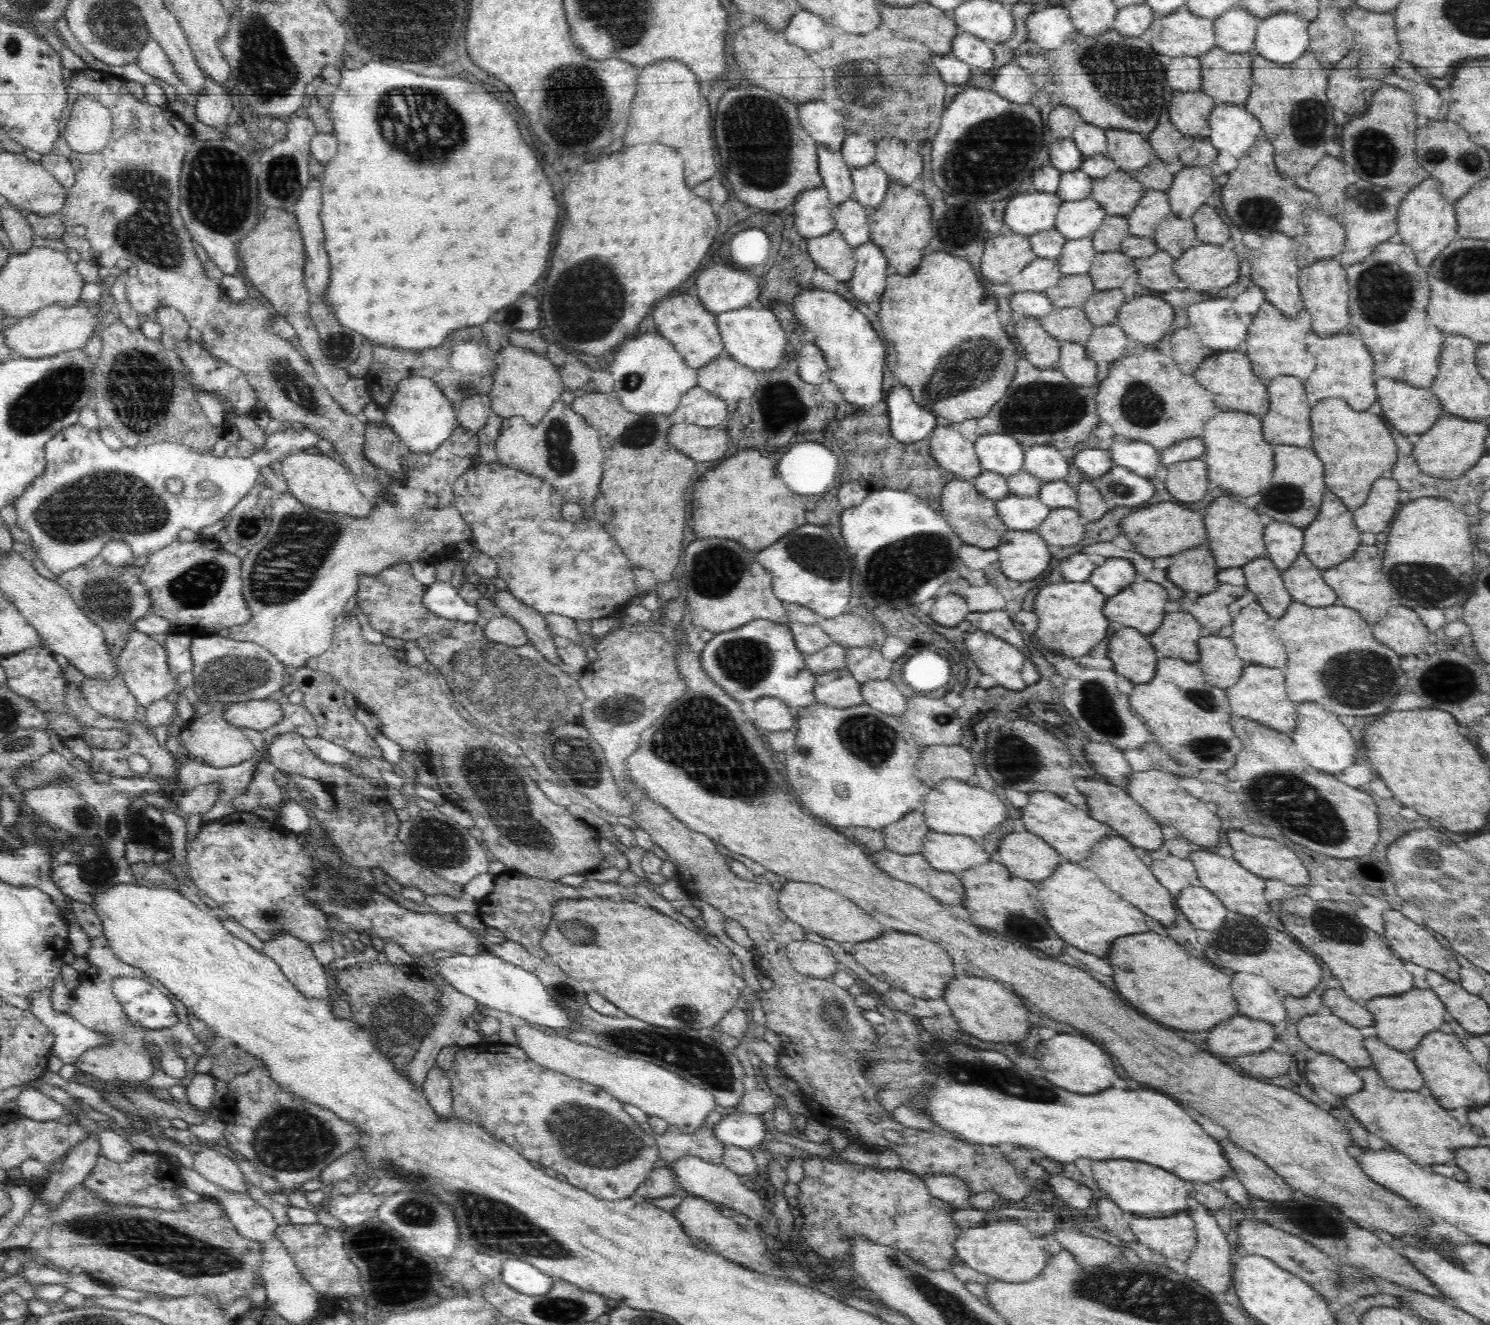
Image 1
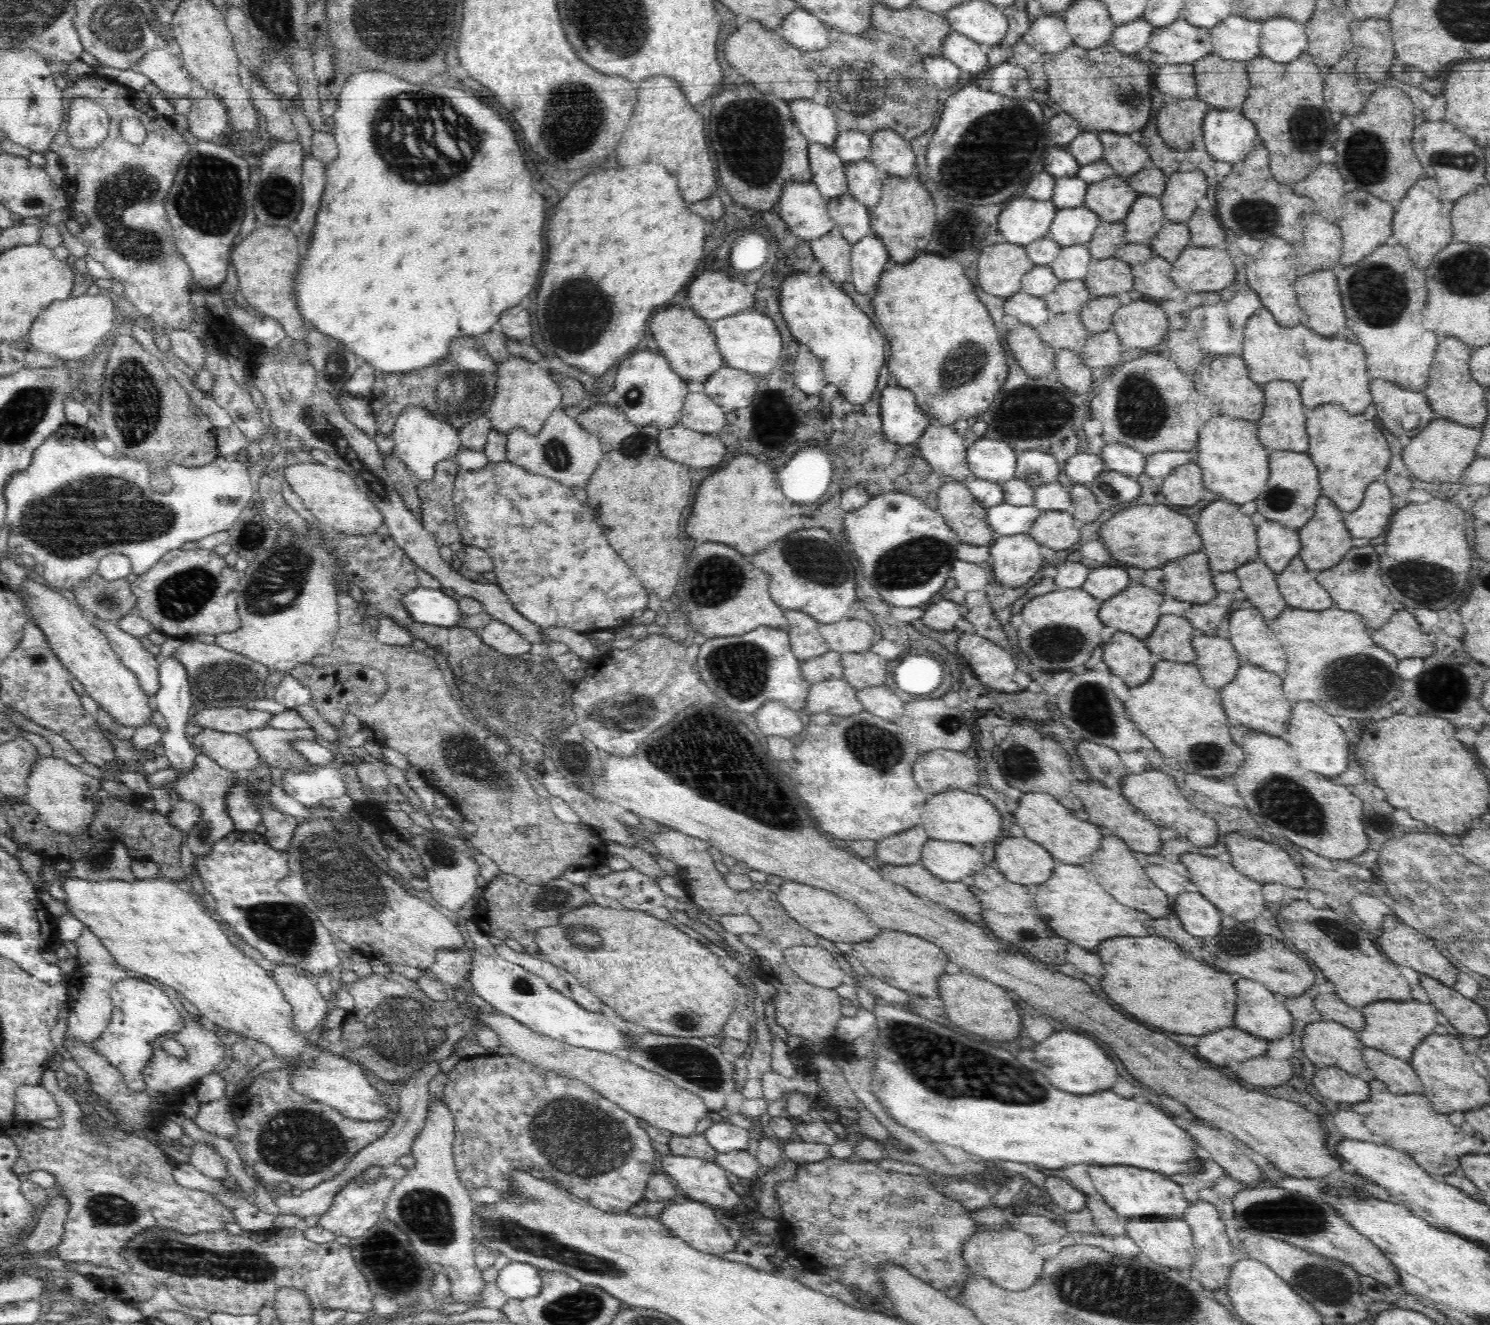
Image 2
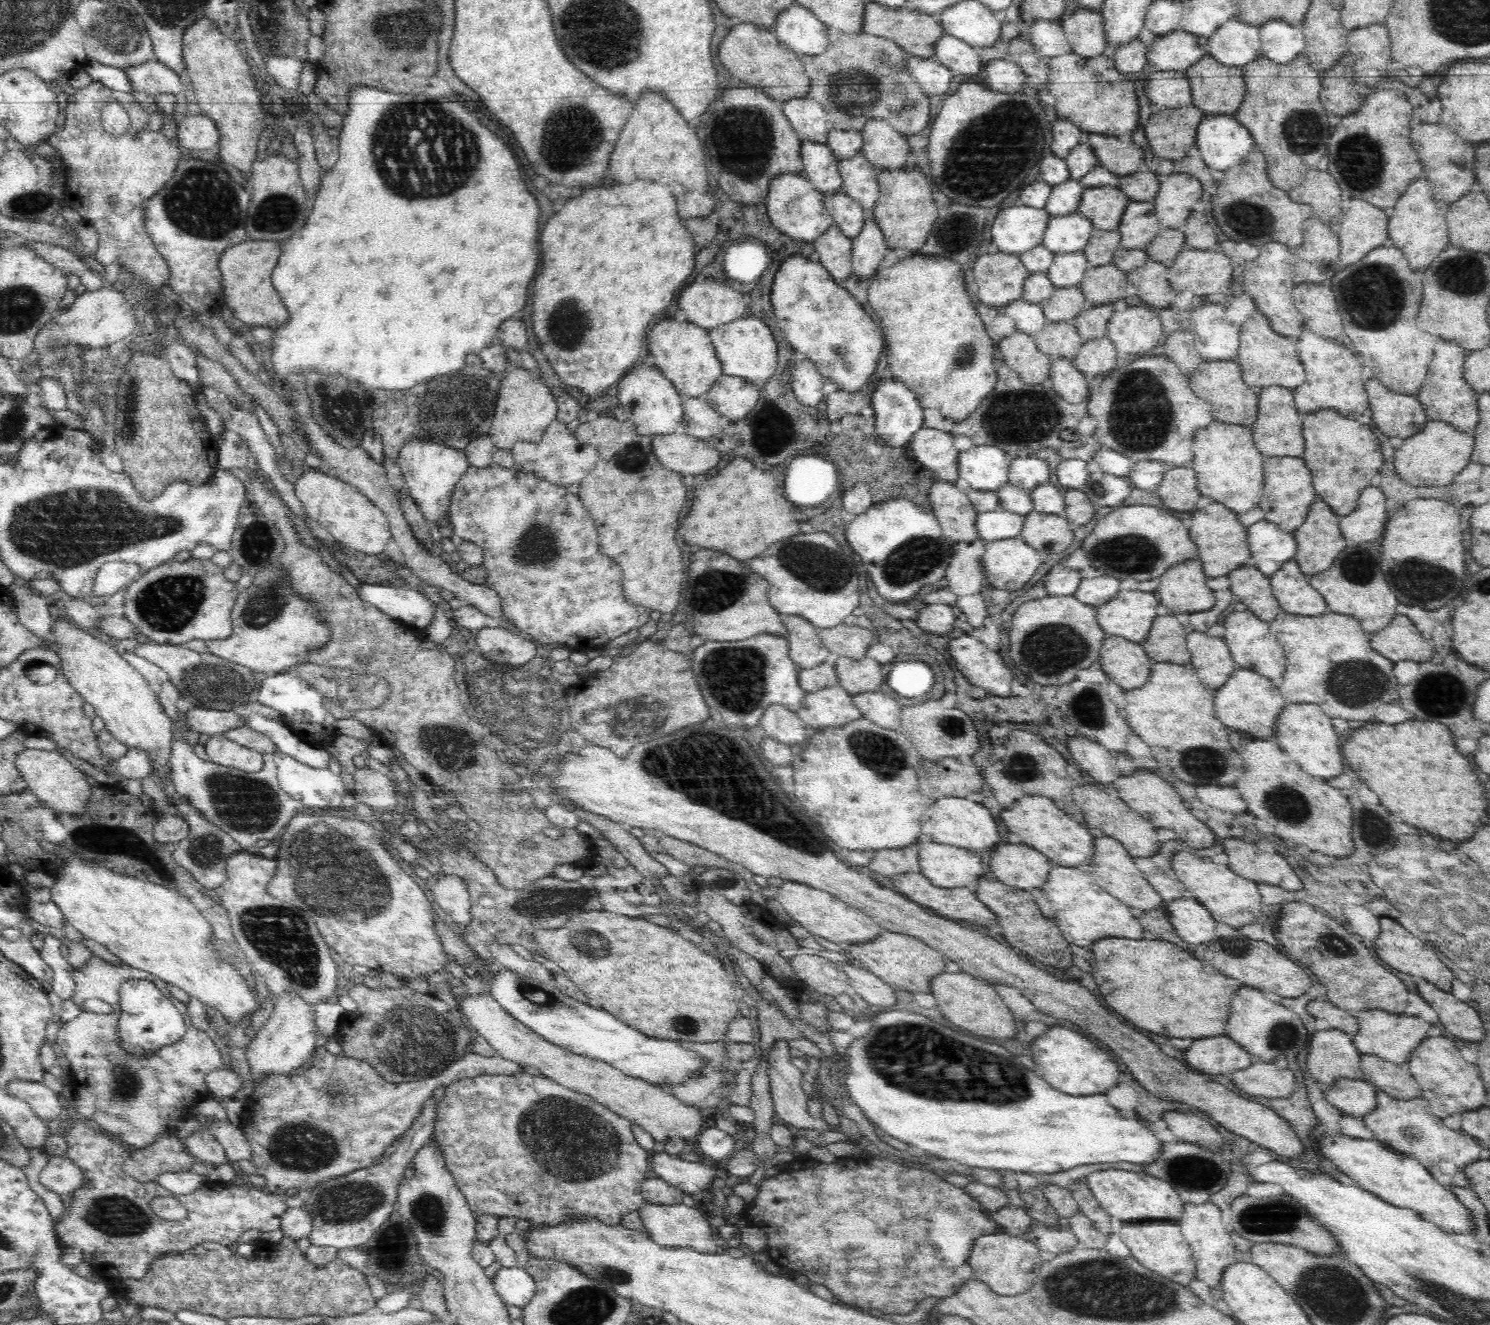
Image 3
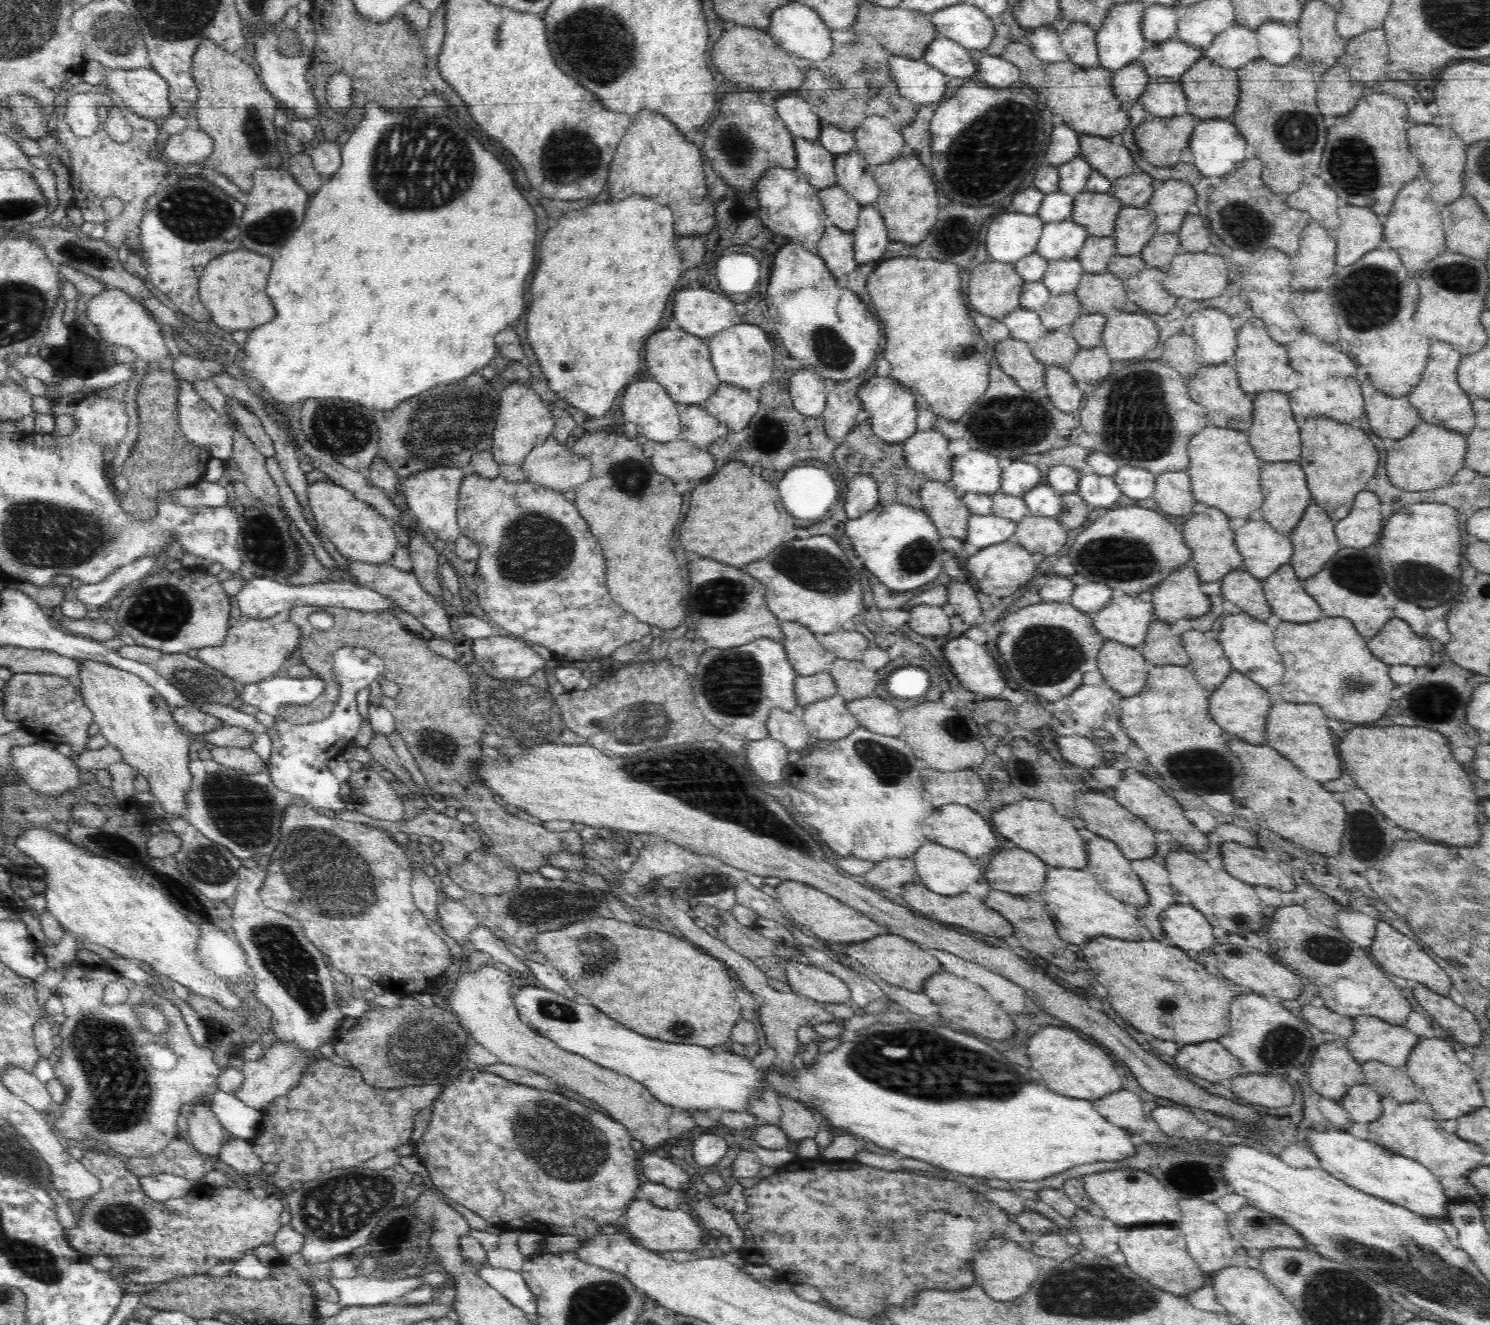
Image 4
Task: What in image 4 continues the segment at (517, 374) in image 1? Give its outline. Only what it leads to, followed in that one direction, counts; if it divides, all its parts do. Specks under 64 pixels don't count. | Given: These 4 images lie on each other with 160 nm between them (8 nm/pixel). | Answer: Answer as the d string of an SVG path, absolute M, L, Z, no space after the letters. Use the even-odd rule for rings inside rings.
M510 382L501 387L499 414L492 432L491 453L500 464L521 465L534 446L542 444L554 430L553 413L528 383Z

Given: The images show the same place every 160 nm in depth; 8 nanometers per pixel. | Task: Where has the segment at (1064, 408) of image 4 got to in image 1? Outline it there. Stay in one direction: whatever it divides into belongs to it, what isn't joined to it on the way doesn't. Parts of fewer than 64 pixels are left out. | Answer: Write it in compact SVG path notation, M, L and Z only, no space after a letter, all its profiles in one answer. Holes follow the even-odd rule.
M1066 342L1061 345L1060 352L1056 366L1070 382L1078 386L1096 383L1096 361L1087 355L1084 345Z

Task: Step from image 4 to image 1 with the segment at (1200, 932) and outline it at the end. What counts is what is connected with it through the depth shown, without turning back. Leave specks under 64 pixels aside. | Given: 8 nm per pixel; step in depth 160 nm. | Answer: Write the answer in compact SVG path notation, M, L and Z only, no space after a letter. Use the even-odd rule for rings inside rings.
M1190 885L1183 888L1177 904L1191 924L1202 931L1211 932L1226 918L1227 908L1213 892L1204 887Z

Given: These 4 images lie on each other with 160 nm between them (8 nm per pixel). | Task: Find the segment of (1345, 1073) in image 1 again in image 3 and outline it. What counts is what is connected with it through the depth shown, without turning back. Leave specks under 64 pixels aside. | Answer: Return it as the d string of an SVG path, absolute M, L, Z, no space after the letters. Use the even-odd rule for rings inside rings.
M1340 1078L1324 1092L1326 1100L1344 1114L1364 1117L1376 1108L1376 1088L1365 1079Z

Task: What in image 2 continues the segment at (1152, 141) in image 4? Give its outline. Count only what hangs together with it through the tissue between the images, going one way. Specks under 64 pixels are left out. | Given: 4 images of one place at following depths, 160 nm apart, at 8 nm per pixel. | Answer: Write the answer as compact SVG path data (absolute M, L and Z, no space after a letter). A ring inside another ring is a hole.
M1196 96L1184 100L1167 100L1156 116L1156 130L1164 144L1182 152L1203 135L1205 116L1213 109Z

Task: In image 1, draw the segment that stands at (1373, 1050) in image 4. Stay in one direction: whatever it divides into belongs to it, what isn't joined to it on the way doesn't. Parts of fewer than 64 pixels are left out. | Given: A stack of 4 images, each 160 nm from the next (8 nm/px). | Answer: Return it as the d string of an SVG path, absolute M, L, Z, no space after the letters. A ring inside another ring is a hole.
M1412 988L1402 994L1381 996L1363 1002L1374 1017L1374 1030L1386 1046L1411 1053L1415 1046L1428 1034L1438 1030L1444 1023L1444 1003L1432 989Z

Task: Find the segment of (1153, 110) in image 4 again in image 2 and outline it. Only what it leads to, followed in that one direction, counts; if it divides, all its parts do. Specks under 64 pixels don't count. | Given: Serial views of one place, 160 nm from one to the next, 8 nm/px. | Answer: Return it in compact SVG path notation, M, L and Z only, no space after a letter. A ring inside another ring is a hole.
M1193 63L1166 64L1153 74L1154 86L1167 100L1184 100L1196 94Z

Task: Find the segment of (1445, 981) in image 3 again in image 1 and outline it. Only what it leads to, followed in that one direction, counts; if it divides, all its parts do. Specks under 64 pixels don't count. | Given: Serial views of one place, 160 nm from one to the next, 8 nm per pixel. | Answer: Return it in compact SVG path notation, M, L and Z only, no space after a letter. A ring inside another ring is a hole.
M1394 908L1384 911L1383 919L1385 933L1382 935L1382 939L1387 943L1387 946L1396 957L1405 962L1414 962L1418 966L1424 966L1428 971L1433 970L1444 975L1448 980L1458 982L1461 966L1456 961L1455 953L1438 943L1436 937L1431 934L1430 930L1414 924L1412 920L1402 915L1398 910L1394 910Z

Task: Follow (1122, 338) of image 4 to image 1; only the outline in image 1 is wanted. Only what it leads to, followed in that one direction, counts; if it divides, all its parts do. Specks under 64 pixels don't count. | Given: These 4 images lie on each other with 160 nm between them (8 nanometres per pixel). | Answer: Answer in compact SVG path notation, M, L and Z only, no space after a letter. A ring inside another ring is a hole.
M1138 296L1132 302L1125 303L1119 310L1116 322L1128 335L1130 340L1136 341L1139 345L1154 344L1165 334L1173 331L1174 307L1166 303L1162 298L1152 296Z

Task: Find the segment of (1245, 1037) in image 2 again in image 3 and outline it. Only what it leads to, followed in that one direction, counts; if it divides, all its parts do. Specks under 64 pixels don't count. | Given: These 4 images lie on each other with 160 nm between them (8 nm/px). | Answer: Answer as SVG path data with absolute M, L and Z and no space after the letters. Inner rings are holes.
M1226 1036L1196 1040L1186 1050L1184 1060L1190 1068L1208 1074L1234 1072L1256 1062L1256 1058L1253 1058L1247 1050Z

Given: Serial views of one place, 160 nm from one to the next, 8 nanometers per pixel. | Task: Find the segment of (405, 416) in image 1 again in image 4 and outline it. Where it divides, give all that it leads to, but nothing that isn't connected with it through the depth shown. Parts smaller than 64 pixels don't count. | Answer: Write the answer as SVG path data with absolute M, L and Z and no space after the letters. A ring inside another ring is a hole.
M426 468L416 472L414 476L401 479L401 488L406 496L408 512L416 522L426 524L440 540L445 540L448 546L461 537L457 521L457 502L459 488L469 469L465 468Z

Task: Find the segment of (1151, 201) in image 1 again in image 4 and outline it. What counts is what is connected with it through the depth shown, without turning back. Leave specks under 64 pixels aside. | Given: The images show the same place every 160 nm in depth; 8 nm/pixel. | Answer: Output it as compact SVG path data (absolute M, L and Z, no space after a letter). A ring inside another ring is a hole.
M1123 206L1112 235L1115 238L1115 254L1138 254L1153 238L1155 229L1155 214L1146 206Z

